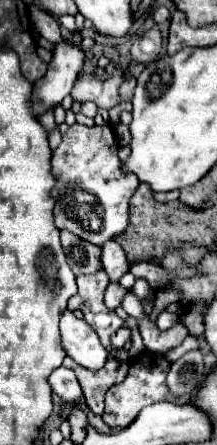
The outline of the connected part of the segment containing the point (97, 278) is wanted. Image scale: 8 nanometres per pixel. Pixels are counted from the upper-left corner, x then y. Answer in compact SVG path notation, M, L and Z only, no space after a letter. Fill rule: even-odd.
M99 270L91 276L77 276L79 292L69 300L69 310L81 310L85 322L99 334L107 354L125 362L129 360L127 348L115 350L111 346L111 336L119 328L123 328L123 320L111 310L107 310L107 306L103 304L103 294L105 294L107 284L109 284L109 278L105 270Z

